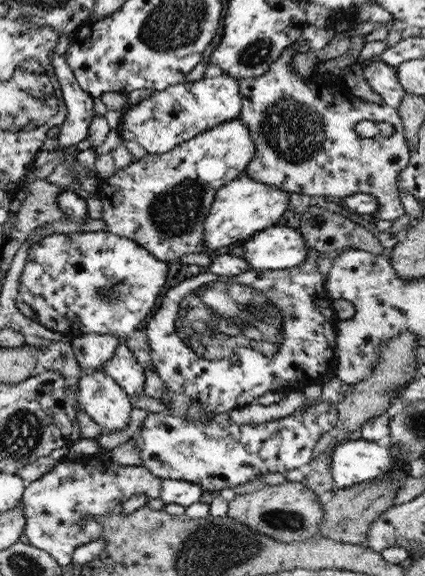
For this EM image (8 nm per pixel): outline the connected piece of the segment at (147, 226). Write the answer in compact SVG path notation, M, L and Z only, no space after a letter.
M235 118L197 134L193 139L179 144L168 152L146 153L142 158L134 159L128 166L115 169L109 178L101 178L98 172L92 171L94 149L80 151L76 158L78 164L88 168L91 179L97 177L97 186L92 191L102 202L101 220L106 225L106 232L134 240L156 259L169 264L176 263L178 258L189 253L206 253L202 226L204 217L214 202L216 191L245 171L254 153L255 146L249 128L239 118Z

